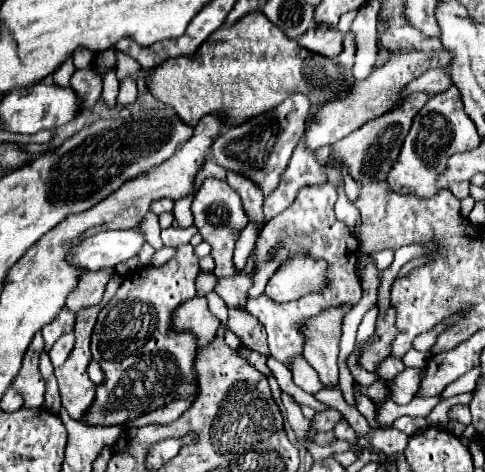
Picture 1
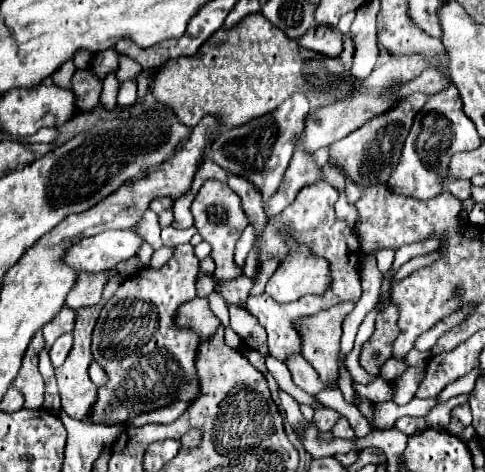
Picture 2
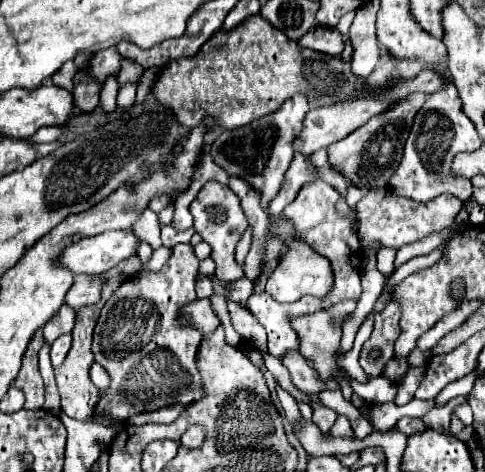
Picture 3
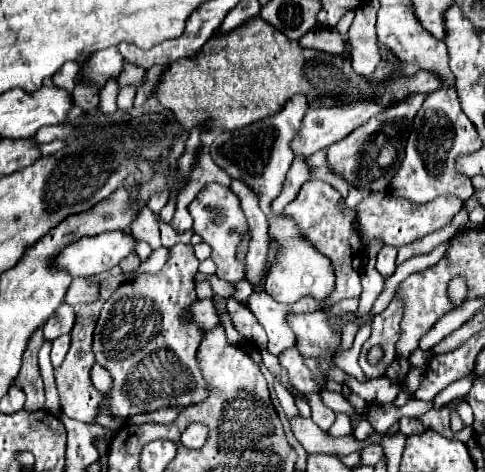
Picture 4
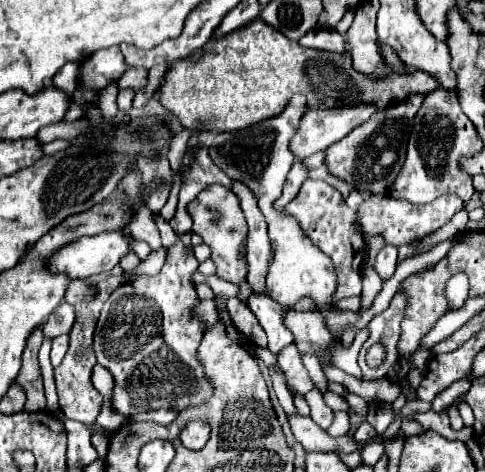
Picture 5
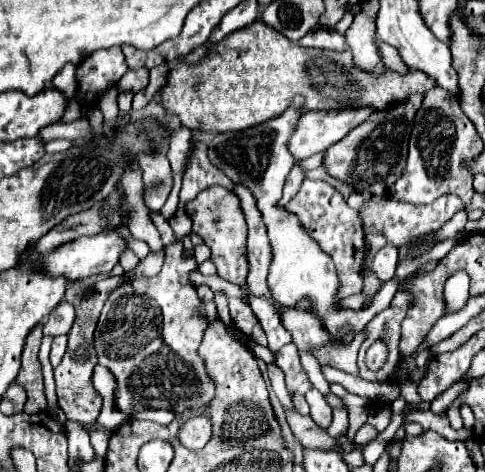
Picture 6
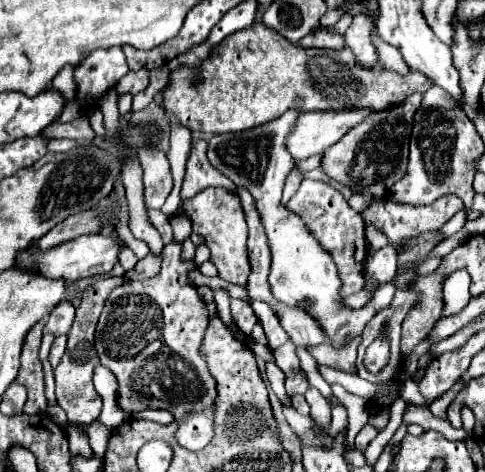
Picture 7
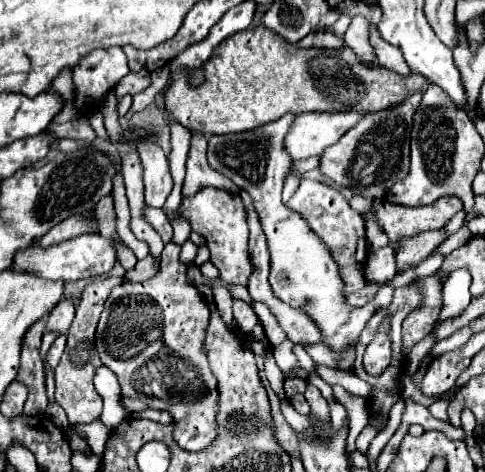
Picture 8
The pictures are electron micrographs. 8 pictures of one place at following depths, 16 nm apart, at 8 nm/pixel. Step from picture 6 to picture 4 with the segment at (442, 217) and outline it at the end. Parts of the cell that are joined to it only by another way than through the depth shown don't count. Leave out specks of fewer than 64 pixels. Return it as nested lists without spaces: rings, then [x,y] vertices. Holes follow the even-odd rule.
[[[386,190],[368,192],[368,196],[358,204],[358,210],[356,210],[362,244],[368,248],[372,240],[380,240],[384,246],[400,248],[402,244],[410,244],[414,240],[424,238],[430,232],[436,232],[436,230],[442,230],[444,226],[448,226],[463,205],[463,201],[452,194],[444,194],[426,204],[416,204],[406,198],[396,198]]]

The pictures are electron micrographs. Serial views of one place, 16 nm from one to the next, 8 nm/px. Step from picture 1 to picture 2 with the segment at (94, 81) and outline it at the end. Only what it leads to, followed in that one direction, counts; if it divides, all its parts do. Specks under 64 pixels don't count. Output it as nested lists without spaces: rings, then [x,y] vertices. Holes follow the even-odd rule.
[[[78,70],[72,76],[72,90],[76,94],[78,100],[78,108],[80,110],[90,110],[96,106],[100,92],[102,92],[102,80],[90,70]]]

